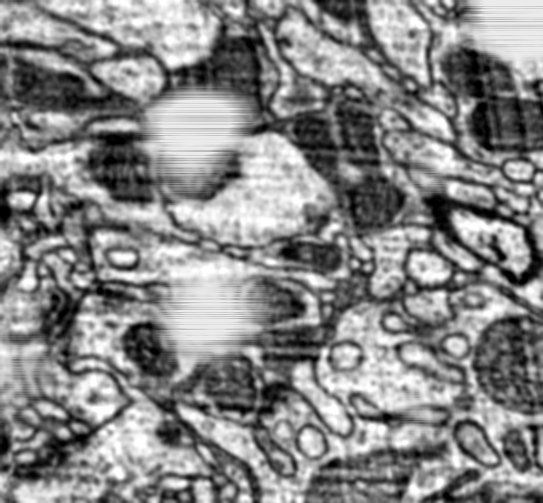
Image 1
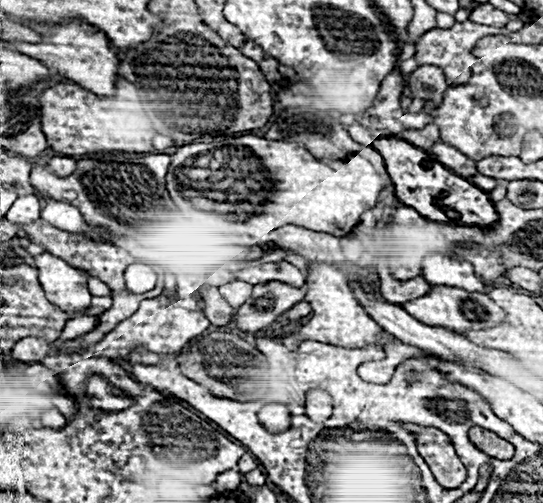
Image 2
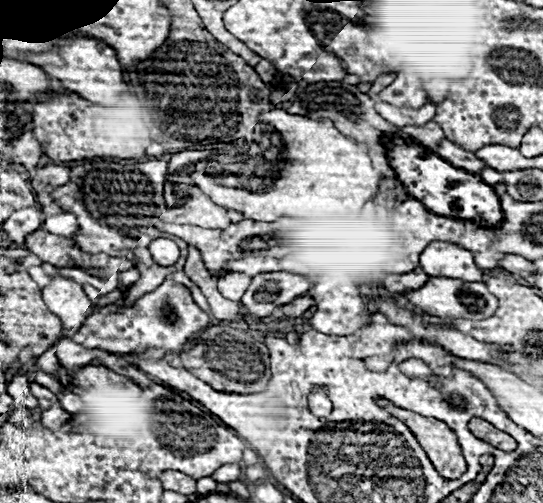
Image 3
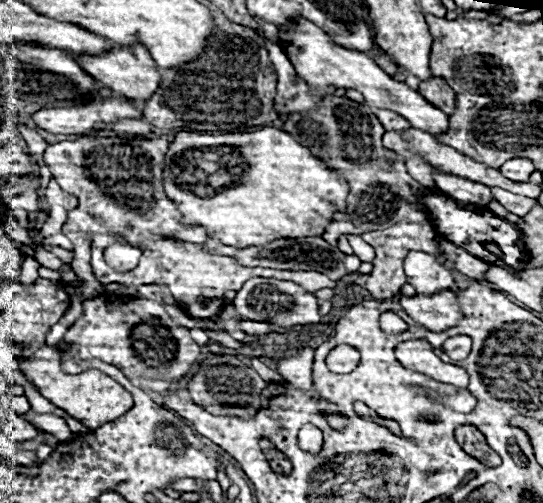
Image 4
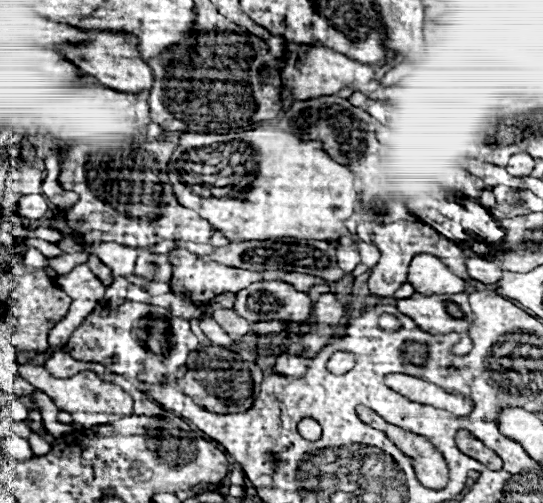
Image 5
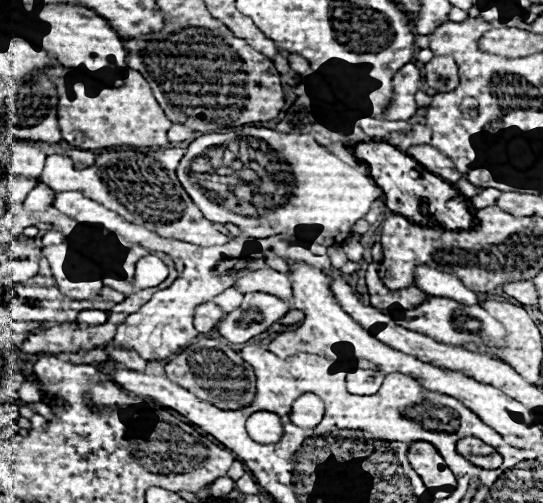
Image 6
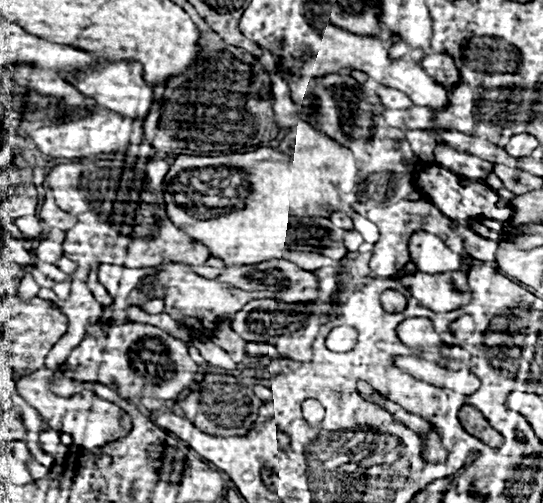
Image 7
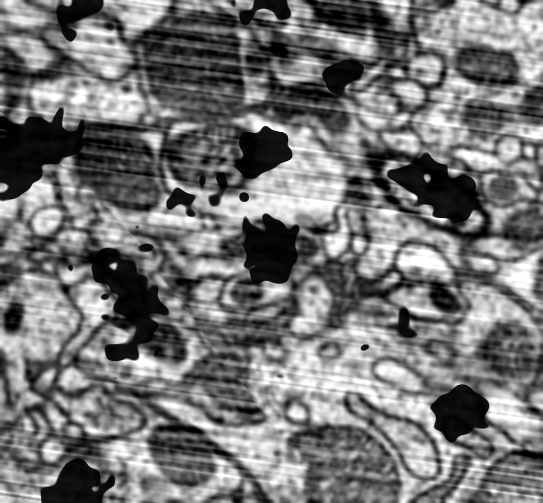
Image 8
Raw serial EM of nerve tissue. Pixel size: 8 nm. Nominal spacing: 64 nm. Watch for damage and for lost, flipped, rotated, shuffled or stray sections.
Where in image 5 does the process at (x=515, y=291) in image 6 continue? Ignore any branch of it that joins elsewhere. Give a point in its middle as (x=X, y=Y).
(x=485, y=271)

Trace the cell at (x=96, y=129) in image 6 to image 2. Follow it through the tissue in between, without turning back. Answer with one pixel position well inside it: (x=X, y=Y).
(x=76, y=122)

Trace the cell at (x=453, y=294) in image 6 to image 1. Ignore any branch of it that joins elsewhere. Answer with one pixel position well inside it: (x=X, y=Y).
(x=428, y=268)

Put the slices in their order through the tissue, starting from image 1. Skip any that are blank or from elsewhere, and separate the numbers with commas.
1, 4, 7, 5, 8, 3, 2, 6

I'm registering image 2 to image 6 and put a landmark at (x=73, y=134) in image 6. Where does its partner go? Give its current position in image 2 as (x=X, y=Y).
(x=61, y=142)

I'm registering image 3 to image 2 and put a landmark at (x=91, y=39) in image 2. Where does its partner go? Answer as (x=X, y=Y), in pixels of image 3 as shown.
(x=90, y=47)

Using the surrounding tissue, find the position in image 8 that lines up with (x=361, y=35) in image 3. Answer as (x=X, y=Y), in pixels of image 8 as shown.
(x=336, y=38)

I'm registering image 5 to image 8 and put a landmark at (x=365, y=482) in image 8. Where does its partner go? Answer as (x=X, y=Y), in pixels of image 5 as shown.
(x=377, y=495)

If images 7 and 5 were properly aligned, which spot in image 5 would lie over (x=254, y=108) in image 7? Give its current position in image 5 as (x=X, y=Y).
(x=256, y=87)

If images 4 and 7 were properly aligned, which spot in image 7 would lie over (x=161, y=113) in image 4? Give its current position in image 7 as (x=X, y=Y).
(x=159, y=134)

